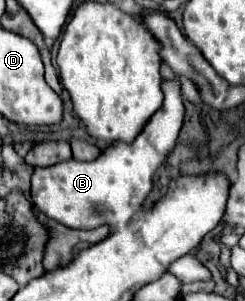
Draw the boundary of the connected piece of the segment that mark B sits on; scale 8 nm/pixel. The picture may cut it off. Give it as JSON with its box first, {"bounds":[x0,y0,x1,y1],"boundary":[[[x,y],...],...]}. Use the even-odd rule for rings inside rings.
{"bounds":[30,82,184,230],"boundary":[[[164,82],[164,104],[152,114],[142,132],[132,142],[112,142],[96,160],[78,162],[74,158],[46,166],[34,168],[30,198],[38,212],[54,222],[60,222],[74,230],[94,230],[108,224],[110,228],[120,228],[134,220],[152,192],[154,174],[164,166],[166,158],[176,146],[178,132],[182,128],[184,104],[178,82]]]}

